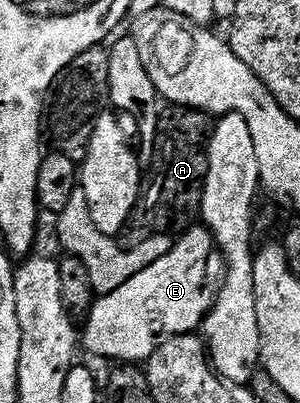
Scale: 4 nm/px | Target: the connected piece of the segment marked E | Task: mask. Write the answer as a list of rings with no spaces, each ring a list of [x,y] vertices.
[[[192,224],[190,227],[184,228],[182,232],[178,234],[175,246],[172,247],[168,253],[160,255],[156,261],[148,260],[144,264],[142,269],[139,269],[135,275],[129,278],[128,281],[123,281],[121,287],[117,287],[112,293],[104,293],[96,296],[89,312],[86,314],[83,329],[81,325],[81,345],[85,347],[91,353],[96,353],[99,357],[117,357],[117,361],[121,363],[143,363],[146,362],[161,344],[161,339],[166,338],[168,335],[178,335],[181,333],[191,333],[192,331],[198,330],[203,324],[203,318],[206,317],[207,312],[211,309],[211,302],[213,300],[212,294],[207,294],[207,260],[211,257],[211,249],[213,253],[213,238],[210,229],[204,227],[202,224]]]

